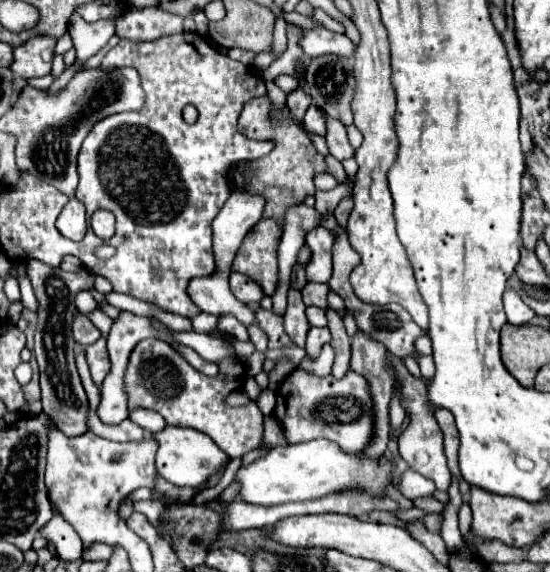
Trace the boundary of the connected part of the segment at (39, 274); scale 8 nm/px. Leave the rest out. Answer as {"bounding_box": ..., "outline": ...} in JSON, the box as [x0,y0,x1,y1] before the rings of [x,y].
{"bounding_box":[26,258,94,436],"outline":[[[36,258],[26,262],[28,278],[34,286],[34,294],[40,300],[38,310],[38,328],[34,338],[34,354],[40,366],[40,388],[42,388],[42,408],[44,412],[58,422],[58,428],[66,436],[82,436],[88,432],[88,412],[90,402],[80,382],[76,364],[74,364],[74,348],[76,342],[72,338],[72,314],[74,314],[74,298],[80,290],[88,290],[94,284],[94,274],[88,270],[66,272],[62,268],[48,266]]]}

